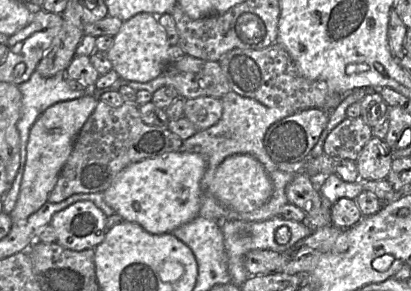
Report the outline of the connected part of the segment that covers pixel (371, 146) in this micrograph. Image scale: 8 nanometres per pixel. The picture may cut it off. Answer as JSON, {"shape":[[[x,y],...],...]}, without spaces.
{"shape":[[[372,137],[355,160],[359,179],[385,179],[390,172],[393,157],[384,139]]]}

